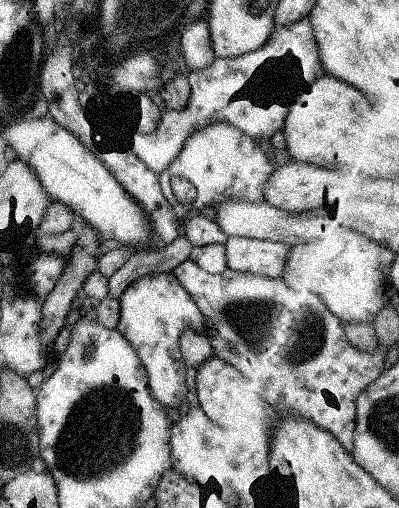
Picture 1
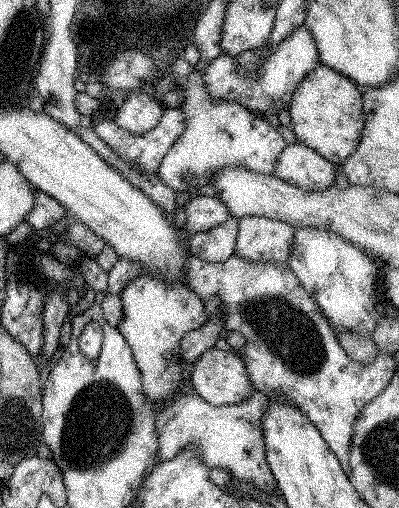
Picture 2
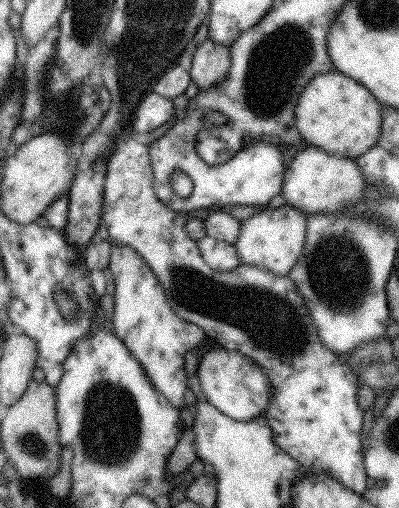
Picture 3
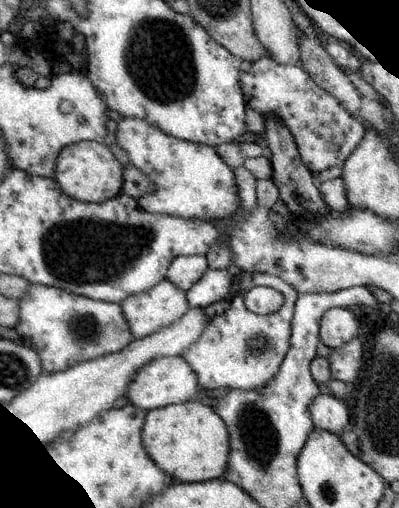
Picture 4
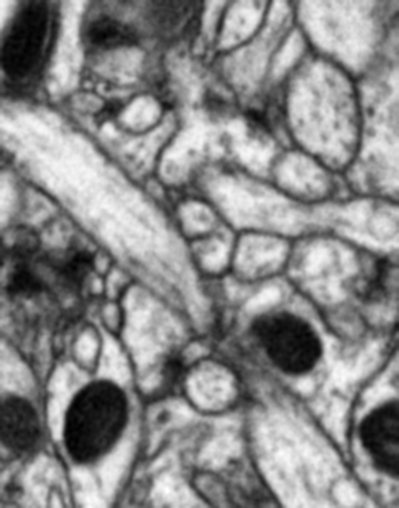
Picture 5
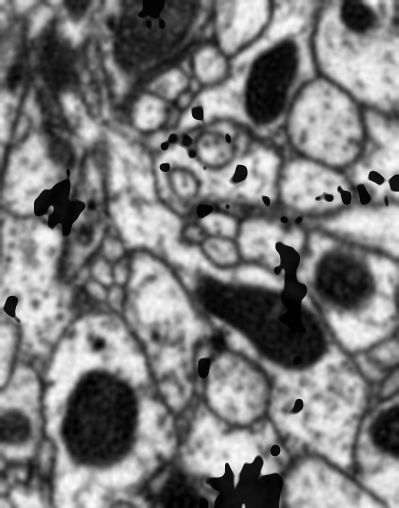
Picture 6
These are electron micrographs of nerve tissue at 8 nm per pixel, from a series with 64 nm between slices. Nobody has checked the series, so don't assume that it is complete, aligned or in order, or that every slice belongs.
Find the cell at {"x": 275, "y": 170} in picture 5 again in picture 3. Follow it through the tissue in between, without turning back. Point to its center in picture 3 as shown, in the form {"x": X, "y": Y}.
{"x": 320, "y": 185}

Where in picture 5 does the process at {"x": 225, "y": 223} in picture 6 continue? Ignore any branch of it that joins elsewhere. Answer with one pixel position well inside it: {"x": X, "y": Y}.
{"x": 195, "y": 217}

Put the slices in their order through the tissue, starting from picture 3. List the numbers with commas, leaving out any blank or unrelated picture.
3, 6, 4, 1, 2, 5

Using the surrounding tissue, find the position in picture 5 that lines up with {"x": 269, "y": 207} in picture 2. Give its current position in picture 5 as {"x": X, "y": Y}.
{"x": 270, "y": 222}

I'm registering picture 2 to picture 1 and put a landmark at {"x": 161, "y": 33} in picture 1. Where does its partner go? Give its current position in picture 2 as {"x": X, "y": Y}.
{"x": 172, "y": 38}

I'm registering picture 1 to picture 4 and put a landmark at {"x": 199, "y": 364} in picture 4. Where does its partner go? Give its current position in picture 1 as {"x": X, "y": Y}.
{"x": 261, "y": 188}

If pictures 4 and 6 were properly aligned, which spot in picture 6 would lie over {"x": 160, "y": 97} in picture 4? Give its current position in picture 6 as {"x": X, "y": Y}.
{"x": 125, "y": 391}

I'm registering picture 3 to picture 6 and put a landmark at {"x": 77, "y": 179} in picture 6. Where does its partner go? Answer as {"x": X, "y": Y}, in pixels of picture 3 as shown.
{"x": 69, "y": 184}

